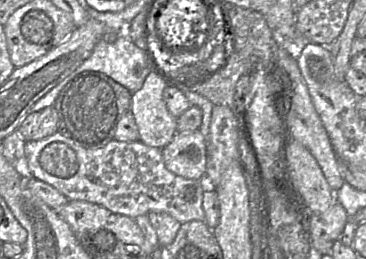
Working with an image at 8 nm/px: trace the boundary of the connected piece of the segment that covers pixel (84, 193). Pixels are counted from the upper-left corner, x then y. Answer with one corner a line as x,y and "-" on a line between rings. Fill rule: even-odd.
57,131
47,138
26,142
25,155
31,177
53,186
68,200
94,203
113,213
131,218
147,215
149,212
159,212
171,215
181,224
205,219
202,207
205,190
201,186
200,179
187,179
172,173
164,164
162,149
148,146
141,141
113,139
103,147
88,149

